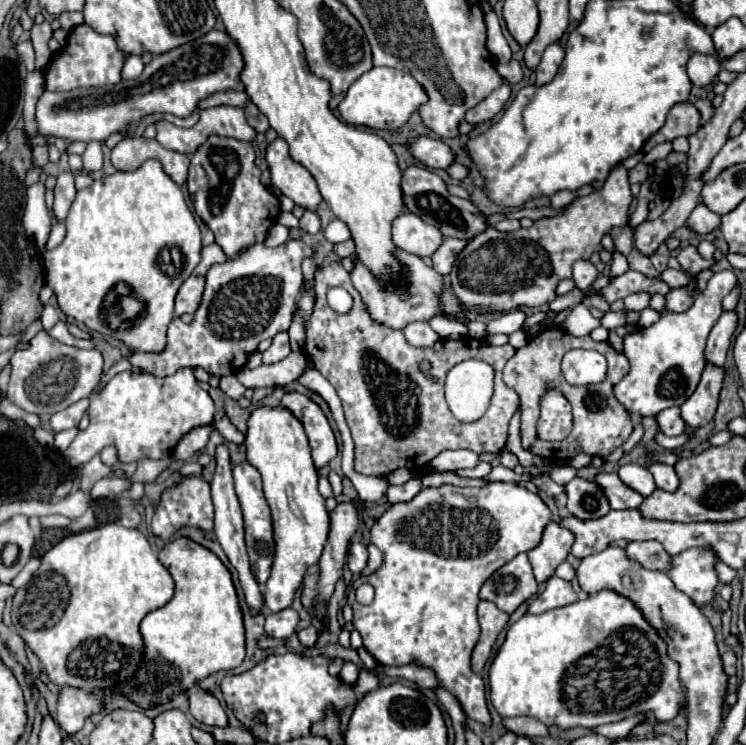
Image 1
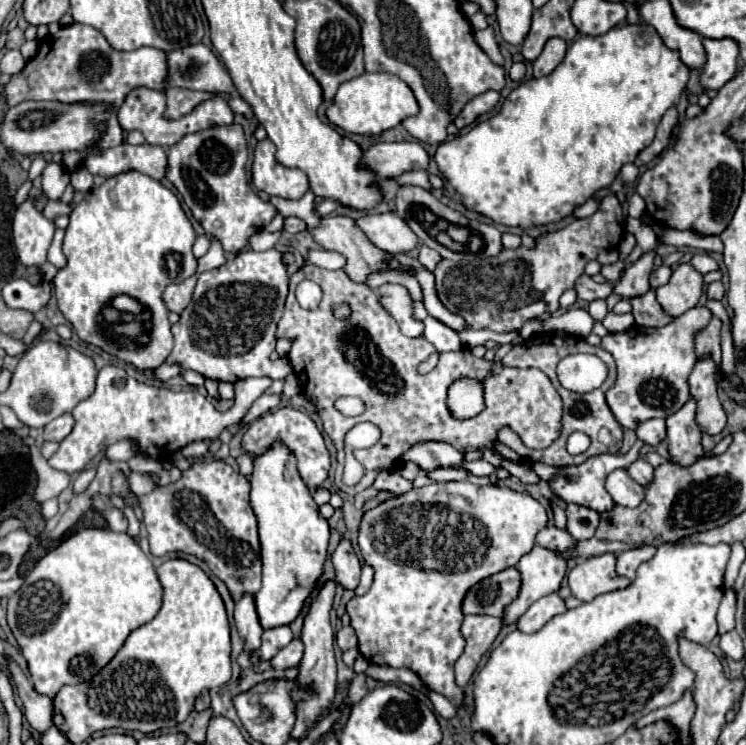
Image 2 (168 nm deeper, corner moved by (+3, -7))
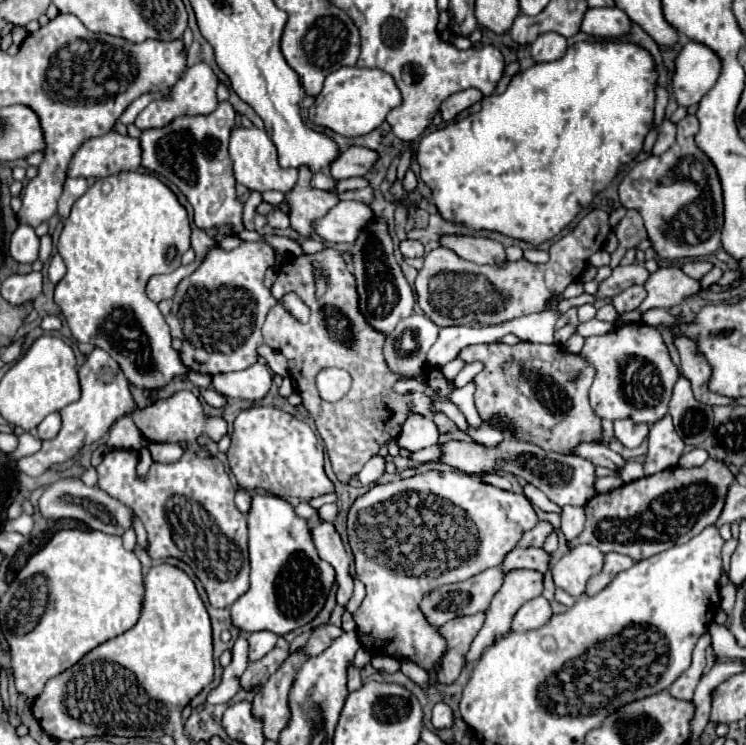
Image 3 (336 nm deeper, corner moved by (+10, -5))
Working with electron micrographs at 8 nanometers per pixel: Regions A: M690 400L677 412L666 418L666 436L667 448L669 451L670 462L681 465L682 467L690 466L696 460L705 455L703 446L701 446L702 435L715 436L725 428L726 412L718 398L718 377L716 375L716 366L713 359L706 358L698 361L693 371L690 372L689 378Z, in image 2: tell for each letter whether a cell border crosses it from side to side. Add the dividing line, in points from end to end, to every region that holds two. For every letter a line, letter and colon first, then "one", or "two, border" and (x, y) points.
A: two, border (690, 399), (696, 404), (694, 419), (696, 426), (702, 434)

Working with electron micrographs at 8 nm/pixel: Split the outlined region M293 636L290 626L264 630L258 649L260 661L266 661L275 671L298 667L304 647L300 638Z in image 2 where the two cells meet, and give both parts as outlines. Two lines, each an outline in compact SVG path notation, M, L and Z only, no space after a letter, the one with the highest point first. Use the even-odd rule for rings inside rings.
M279 626L277 628L270 628L264 630L262 634L262 644L258 649L260 661L268 661L285 648L287 644L294 640L293 633L290 626Z
M295 637L294 640L291 640L291 643L287 644L271 660L267 661L267 666L275 671L298 667L301 657L303 657L303 651L302 641L300 638Z

